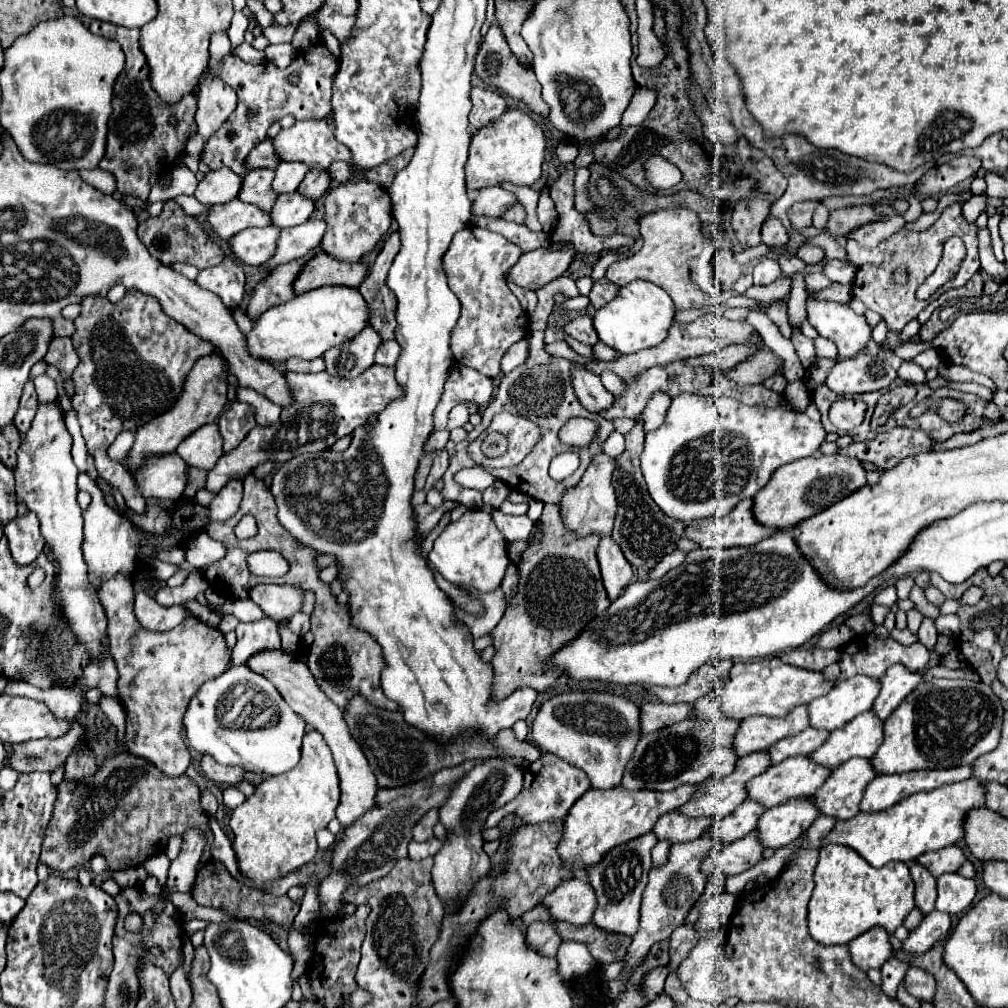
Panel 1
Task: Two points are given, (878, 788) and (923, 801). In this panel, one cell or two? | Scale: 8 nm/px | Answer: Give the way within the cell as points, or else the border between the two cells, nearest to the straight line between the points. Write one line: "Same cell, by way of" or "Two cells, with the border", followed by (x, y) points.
Two cells, with the border (861, 811), (879, 812), (887, 810), (918, 792), (934, 790), (934, 788), (954, 782), (963, 782), (973, 775)

